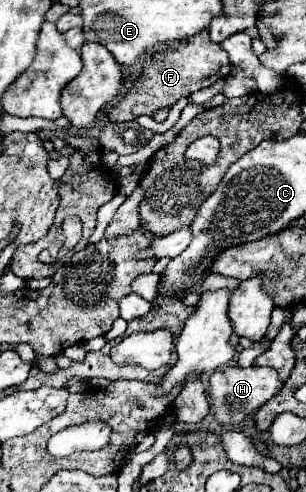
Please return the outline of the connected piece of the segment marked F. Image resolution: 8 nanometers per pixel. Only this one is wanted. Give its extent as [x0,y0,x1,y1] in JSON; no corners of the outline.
[109,30,231,122]

